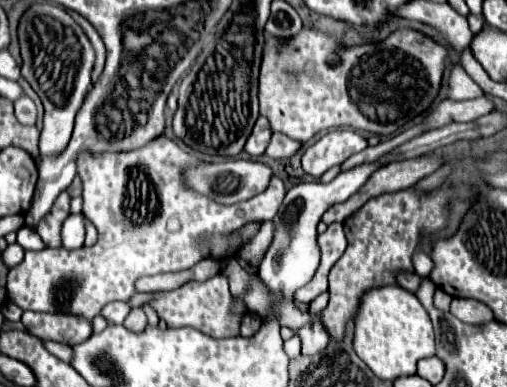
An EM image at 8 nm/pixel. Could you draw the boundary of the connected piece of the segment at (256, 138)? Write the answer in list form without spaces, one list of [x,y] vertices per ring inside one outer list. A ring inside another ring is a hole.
[[[259,117],[255,127],[253,127],[253,133],[249,135],[243,151],[247,151],[251,157],[257,157],[257,155],[263,155],[265,147],[269,145],[269,139],[271,139],[271,127],[267,125],[267,119],[265,117]]]

